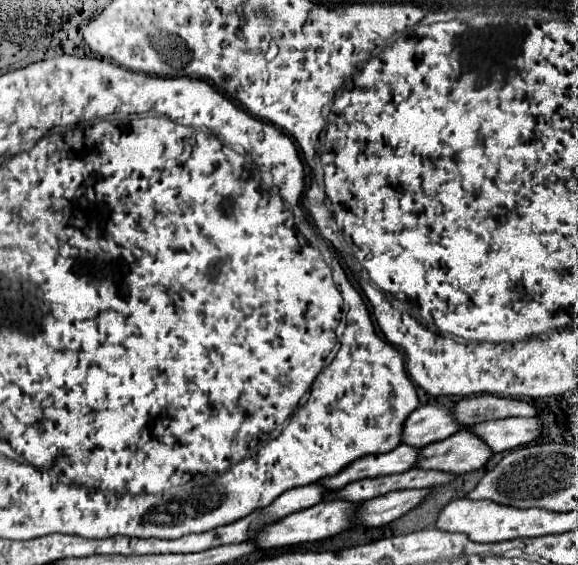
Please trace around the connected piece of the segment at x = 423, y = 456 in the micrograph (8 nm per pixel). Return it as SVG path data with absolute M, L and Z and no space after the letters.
M457 431L449 439L431 443L423 447L417 455L417 469L425 471L443 471L453 475L463 475L475 469L481 469L491 453L487 453L487 447L479 443L473 435L467 435L467 431Z

